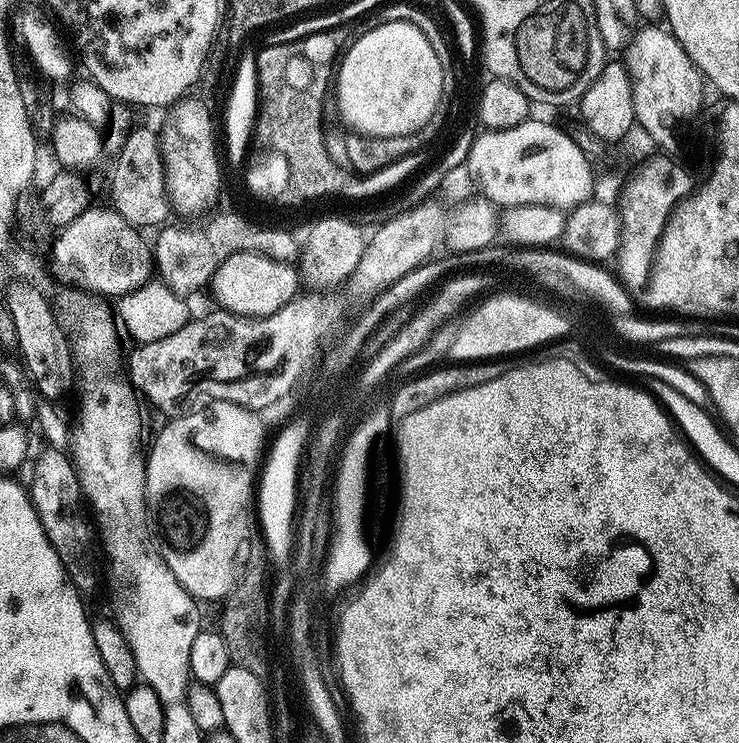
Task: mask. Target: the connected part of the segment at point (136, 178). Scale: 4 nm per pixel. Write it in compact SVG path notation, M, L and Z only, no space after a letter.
M136 128L124 140L116 165L112 168L111 205L126 222L135 228L147 230L163 225L170 213L168 182L164 176L164 153L162 140L152 128Z

